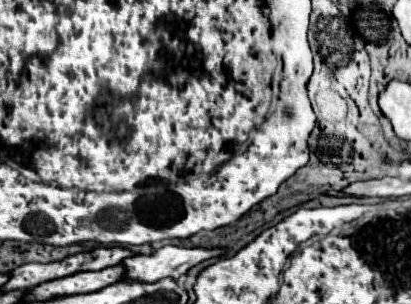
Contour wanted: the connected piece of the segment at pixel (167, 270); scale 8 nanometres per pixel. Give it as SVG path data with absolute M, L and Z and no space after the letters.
M167 245L149 255L137 255L125 259L123 265L127 269L125 279L139 279L139 281L159 281L165 277L179 279L183 277L193 265L221 257L225 249L205 249L205 247L175 247Z

